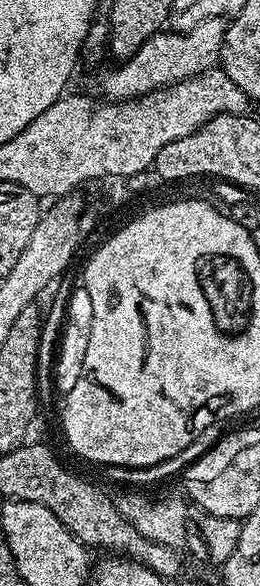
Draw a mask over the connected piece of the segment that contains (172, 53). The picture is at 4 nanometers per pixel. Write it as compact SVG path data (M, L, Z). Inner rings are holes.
M208 19L188 33L172 29L162 30L152 35L130 59L118 62L101 79L102 96L140 97L151 91L159 91L207 71L218 62L221 54L221 41L225 37L226 24L221 19ZM121 95L121 96L117 96Z

